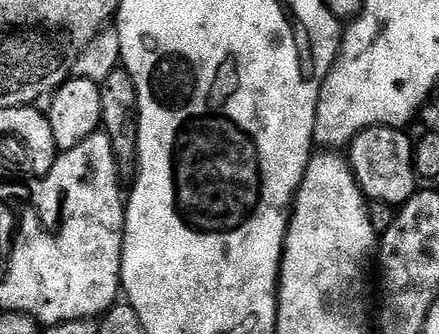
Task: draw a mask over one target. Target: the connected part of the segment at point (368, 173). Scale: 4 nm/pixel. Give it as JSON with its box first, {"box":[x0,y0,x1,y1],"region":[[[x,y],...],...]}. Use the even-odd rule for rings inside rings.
{"box":[347,125,419,201],"region":[[[373,125],[354,136],[348,145],[347,159],[353,175],[370,201],[400,201],[412,196],[418,187],[419,177],[414,167],[415,144],[413,140],[409,141],[407,132],[400,127]]]}

